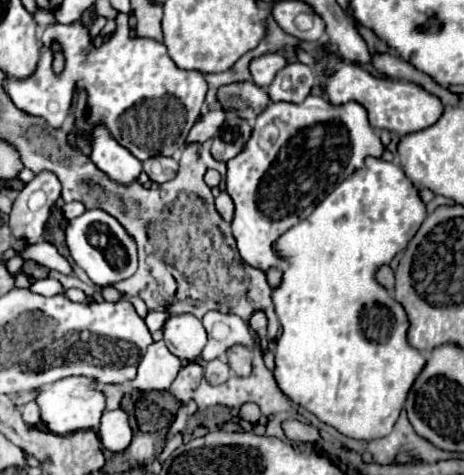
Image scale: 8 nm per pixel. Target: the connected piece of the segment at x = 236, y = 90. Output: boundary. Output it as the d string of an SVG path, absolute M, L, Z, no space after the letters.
M253 82L229 84L219 88L219 102L225 110L235 110L241 118L253 122L269 104L267 92Z

